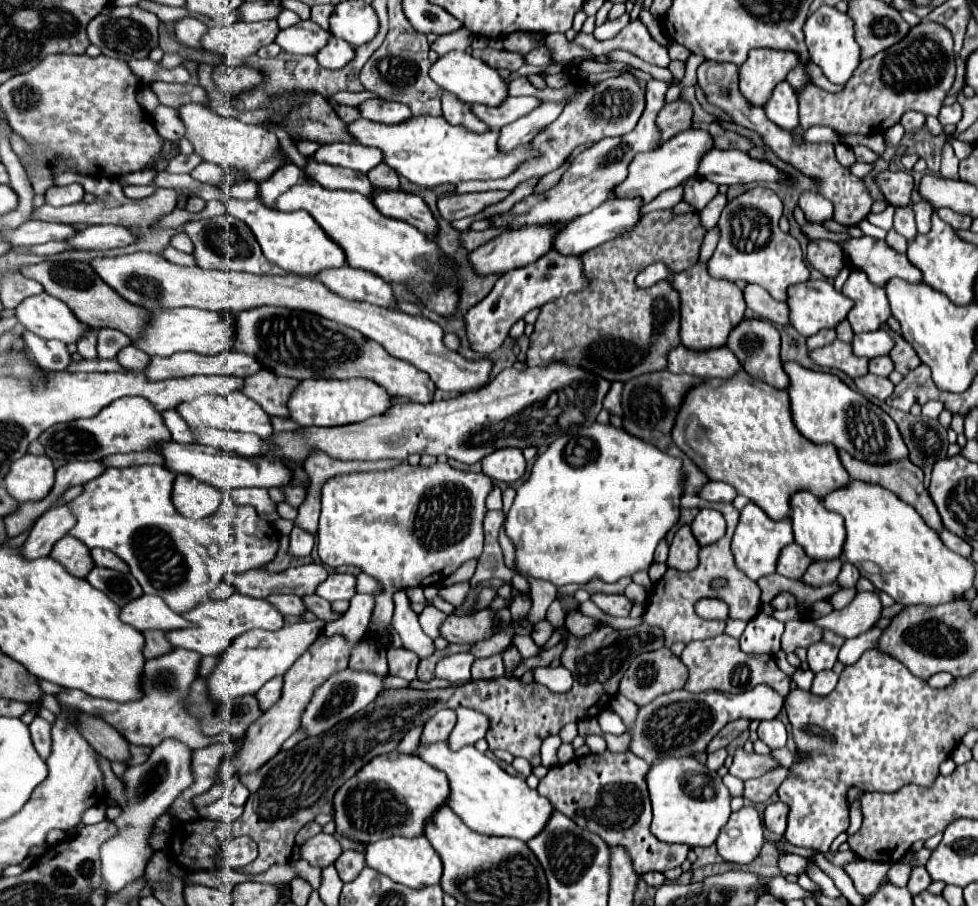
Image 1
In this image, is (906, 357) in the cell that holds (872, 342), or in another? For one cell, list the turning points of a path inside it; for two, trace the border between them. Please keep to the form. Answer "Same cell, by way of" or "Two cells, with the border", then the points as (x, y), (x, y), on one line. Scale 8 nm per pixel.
Two cells, with the border (882, 328), (884, 329), (884, 331), (887, 331), (893, 337), (893, 342), (895, 342), (895, 347), (892, 349), (892, 352), (889, 354), (889, 356)

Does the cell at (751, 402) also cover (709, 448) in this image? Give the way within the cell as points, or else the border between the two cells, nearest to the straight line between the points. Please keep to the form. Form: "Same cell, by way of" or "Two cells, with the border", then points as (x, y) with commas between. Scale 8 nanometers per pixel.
Same cell, by way of (744, 409), (734, 446), (714, 454)

